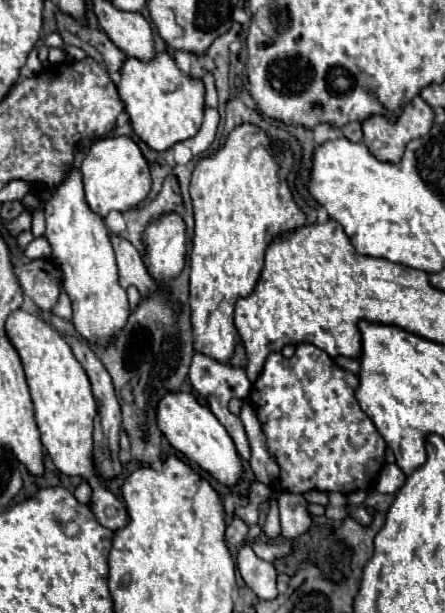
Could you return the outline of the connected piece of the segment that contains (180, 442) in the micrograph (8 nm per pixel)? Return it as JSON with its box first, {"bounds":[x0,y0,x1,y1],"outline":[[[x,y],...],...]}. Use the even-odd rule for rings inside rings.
{"bounds":[156,391,244,487],"outline":[[[182,391],[168,393],[160,401],[156,415],[158,415],[158,427],[162,429],[162,433],[170,441],[170,445],[178,453],[182,453],[188,461],[196,463],[200,469],[210,473],[220,485],[234,487],[244,477],[242,459],[238,457],[238,451],[236,451],[234,441],[228,435],[226,427],[212,415],[212,411],[208,407],[202,407],[194,399],[194,395],[182,393]]]}

